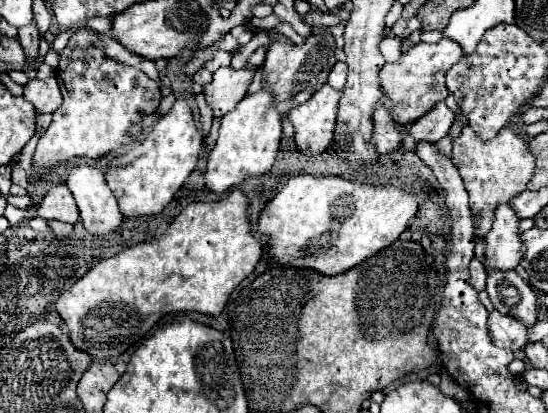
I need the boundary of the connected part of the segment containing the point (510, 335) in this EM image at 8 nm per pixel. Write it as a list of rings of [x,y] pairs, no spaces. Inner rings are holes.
[[[495,309],[489,313],[487,329],[489,329],[489,337],[491,337],[493,345],[511,349],[513,353],[521,351],[527,343],[529,327],[523,327],[523,323],[517,323],[517,319],[499,315],[499,311],[495,311]]]

